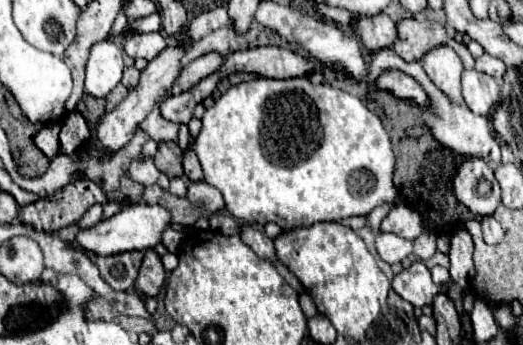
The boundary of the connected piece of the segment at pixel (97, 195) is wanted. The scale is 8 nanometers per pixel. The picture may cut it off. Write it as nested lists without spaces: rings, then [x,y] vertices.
[[[79,179],[69,183],[53,197],[43,197],[37,203],[27,205],[21,221],[35,227],[37,231],[57,233],[59,229],[77,223],[83,213],[95,203],[105,205],[107,195],[97,183],[89,179]]]

